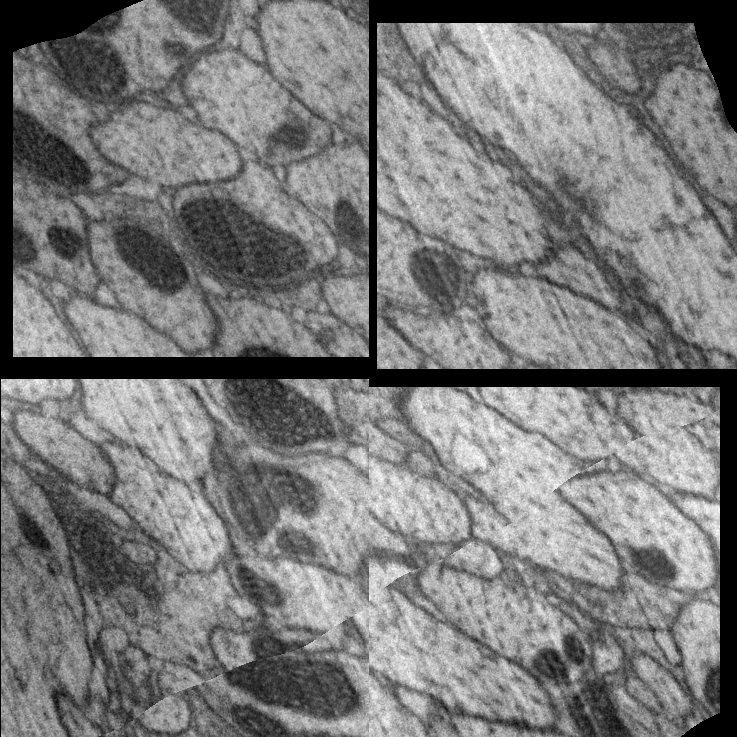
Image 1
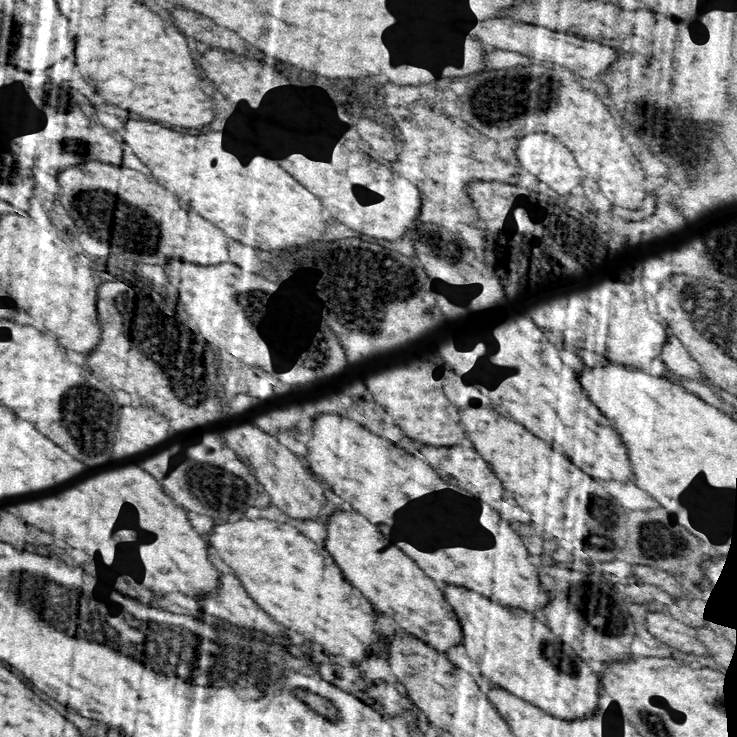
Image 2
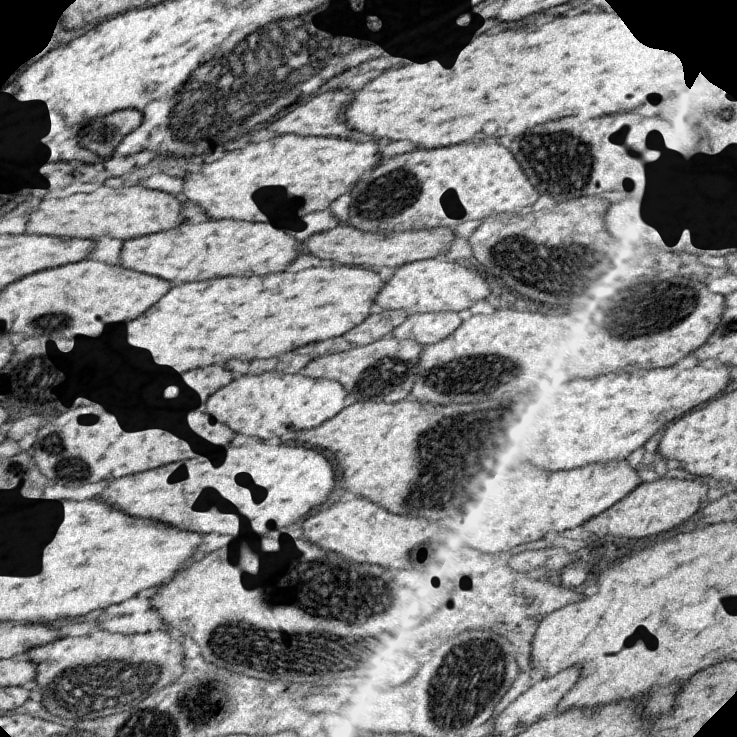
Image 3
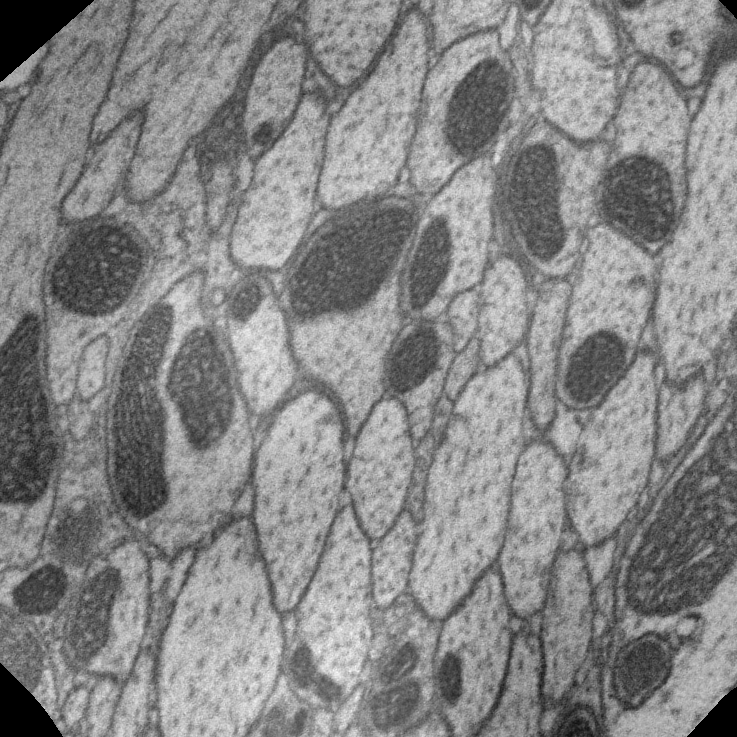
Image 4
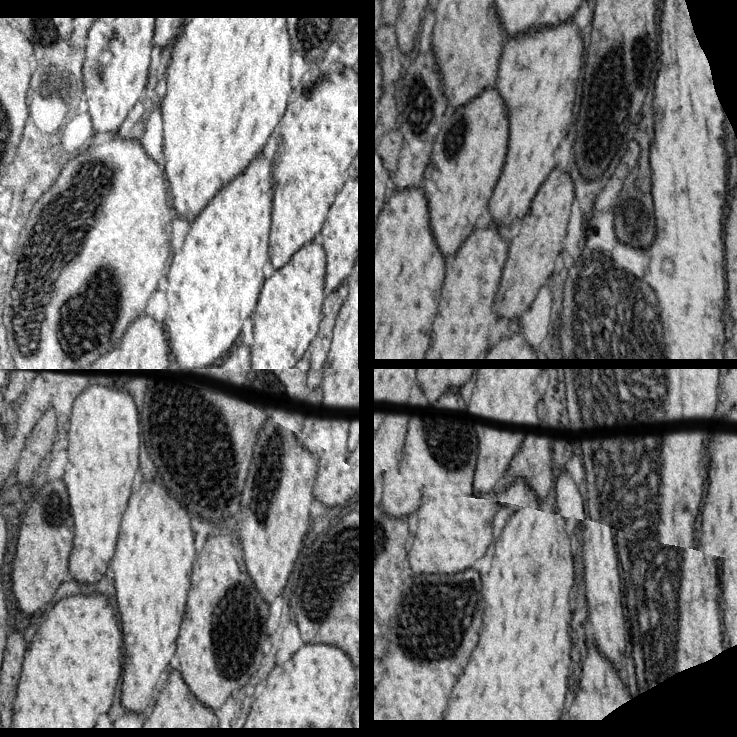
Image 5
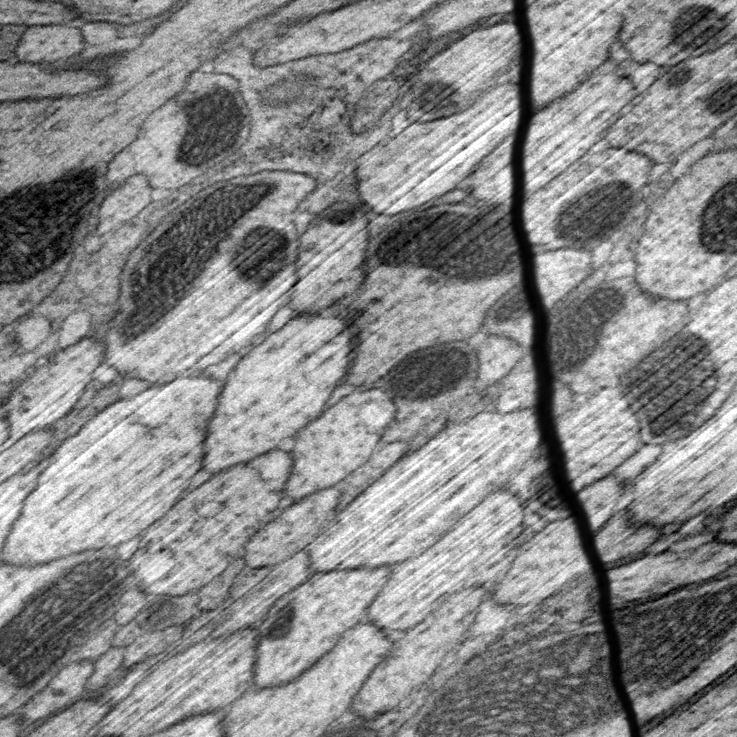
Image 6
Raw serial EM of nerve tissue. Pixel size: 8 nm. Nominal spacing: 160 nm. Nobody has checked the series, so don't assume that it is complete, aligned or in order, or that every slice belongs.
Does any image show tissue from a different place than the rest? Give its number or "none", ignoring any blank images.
none

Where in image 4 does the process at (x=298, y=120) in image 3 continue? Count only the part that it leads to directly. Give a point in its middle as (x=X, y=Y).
(x=678, y=410)

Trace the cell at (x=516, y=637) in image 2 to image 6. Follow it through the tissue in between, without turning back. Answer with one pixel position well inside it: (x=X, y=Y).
(x=304, y=625)

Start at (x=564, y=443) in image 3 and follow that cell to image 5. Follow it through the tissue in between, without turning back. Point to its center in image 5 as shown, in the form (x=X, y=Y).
(x=156, y=550)

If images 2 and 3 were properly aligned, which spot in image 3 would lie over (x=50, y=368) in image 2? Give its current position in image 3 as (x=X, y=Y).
(x=601, y=170)

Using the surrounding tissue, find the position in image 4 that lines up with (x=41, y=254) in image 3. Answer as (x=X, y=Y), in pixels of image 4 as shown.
(x=515, y=722)

